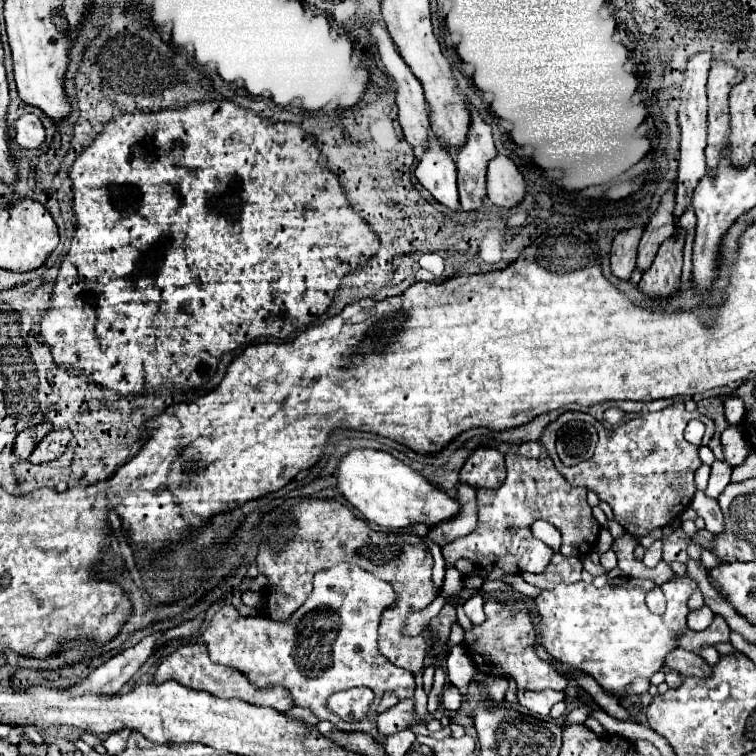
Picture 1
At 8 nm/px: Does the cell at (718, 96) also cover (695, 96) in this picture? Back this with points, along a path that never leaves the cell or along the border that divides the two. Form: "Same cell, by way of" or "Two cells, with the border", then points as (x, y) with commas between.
Two cells, with the border (708, 170), (704, 154), (708, 135), (708, 95), (706, 94), (706, 84), (712, 60)

